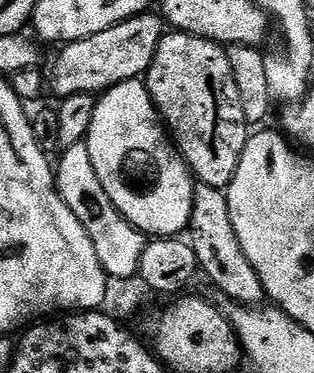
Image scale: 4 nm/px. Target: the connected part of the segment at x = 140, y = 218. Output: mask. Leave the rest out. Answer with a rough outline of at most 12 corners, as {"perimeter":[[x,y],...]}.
{"perimeter":[[146,90],[97,98],[84,143],[147,236],[189,228],[196,183]]}

